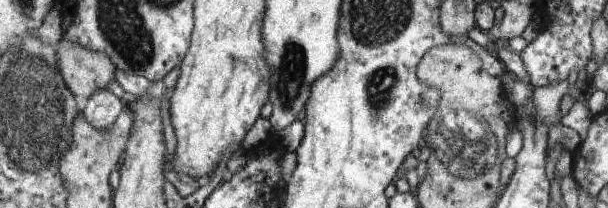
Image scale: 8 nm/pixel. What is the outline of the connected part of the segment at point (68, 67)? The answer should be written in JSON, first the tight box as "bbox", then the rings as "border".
{"bbox":[56,38,116,102],"border":[[[64,38],[56,50],[59,73],[80,102],[88,101],[96,91],[107,89],[116,80],[116,65],[105,51],[87,49]]]}

